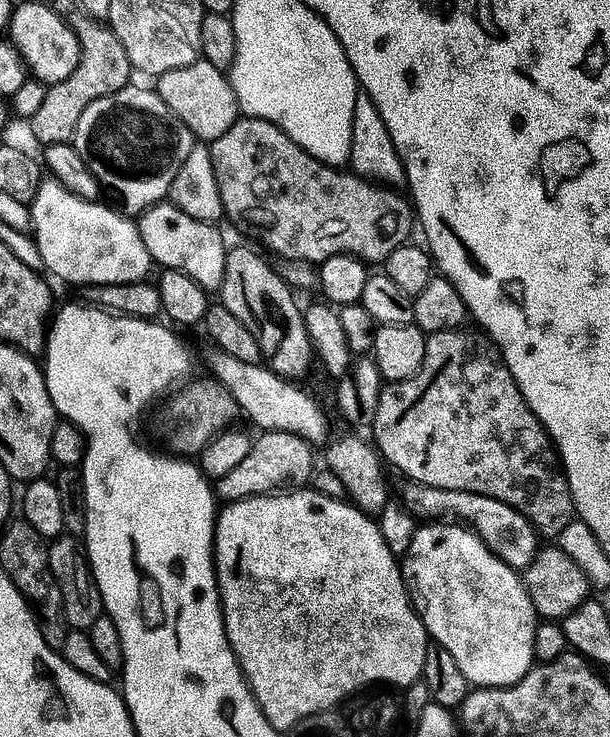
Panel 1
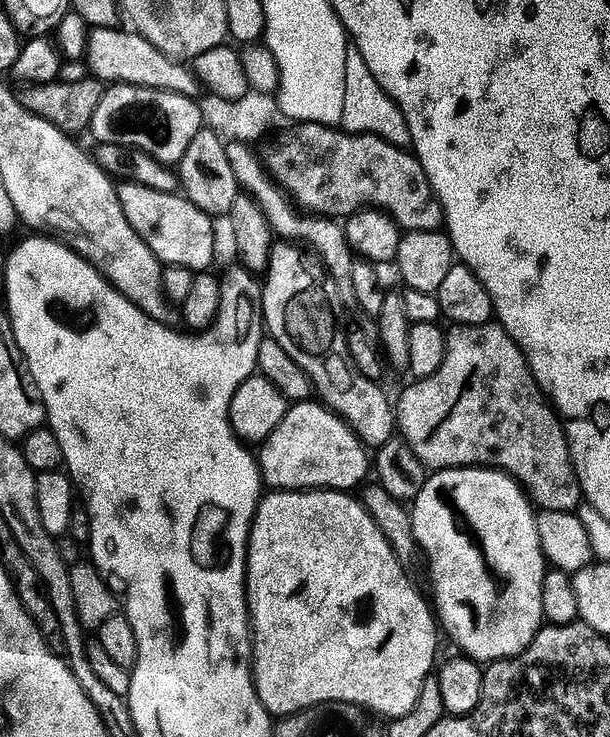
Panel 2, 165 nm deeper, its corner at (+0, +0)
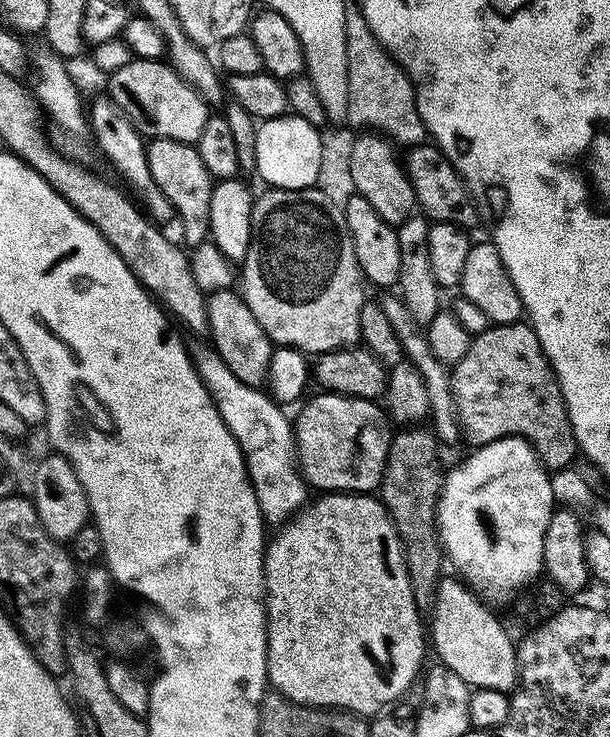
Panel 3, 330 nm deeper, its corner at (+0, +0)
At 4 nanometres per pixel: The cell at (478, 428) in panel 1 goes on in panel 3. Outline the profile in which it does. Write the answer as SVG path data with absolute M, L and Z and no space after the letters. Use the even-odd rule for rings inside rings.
M527 323L492 326L488 332L475 337L470 354L466 354L452 372L452 389L456 395L456 406L460 409L463 435L477 449L500 439L520 437L532 444L533 450L552 474L569 471L575 465L572 463L576 456L581 455L580 443L576 441L574 426L552 363L542 350L542 342L538 342L538 334Z

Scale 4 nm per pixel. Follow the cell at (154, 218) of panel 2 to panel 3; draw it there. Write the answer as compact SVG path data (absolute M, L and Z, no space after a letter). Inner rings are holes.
M104 96L98 99L92 106L88 114L90 121L90 130L96 136L96 142L109 162L116 168L117 172L134 188L135 192L145 200L149 217L158 224L167 224L175 219L175 212L170 206L169 200L157 183L154 182L153 175L150 174L147 143L136 127L124 115L113 101Z

